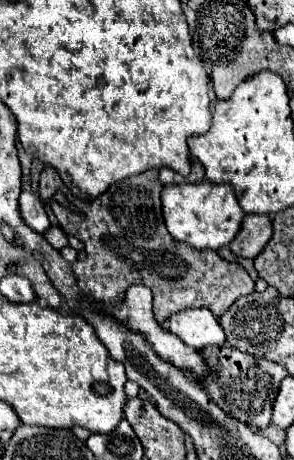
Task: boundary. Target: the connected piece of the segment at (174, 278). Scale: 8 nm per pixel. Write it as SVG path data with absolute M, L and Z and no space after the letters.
M46 166L40 174L38 196L54 212L60 228L84 244L86 260L74 262L72 270L80 288L86 288L94 300L116 304L128 286L144 284L154 292L154 316L160 324L172 312L200 306L220 318L232 302L254 292L254 280L238 262L228 262L218 252L194 250L174 240L162 220L162 190L158 172L148 170L112 184L92 202L84 202L72 196L56 168Z

